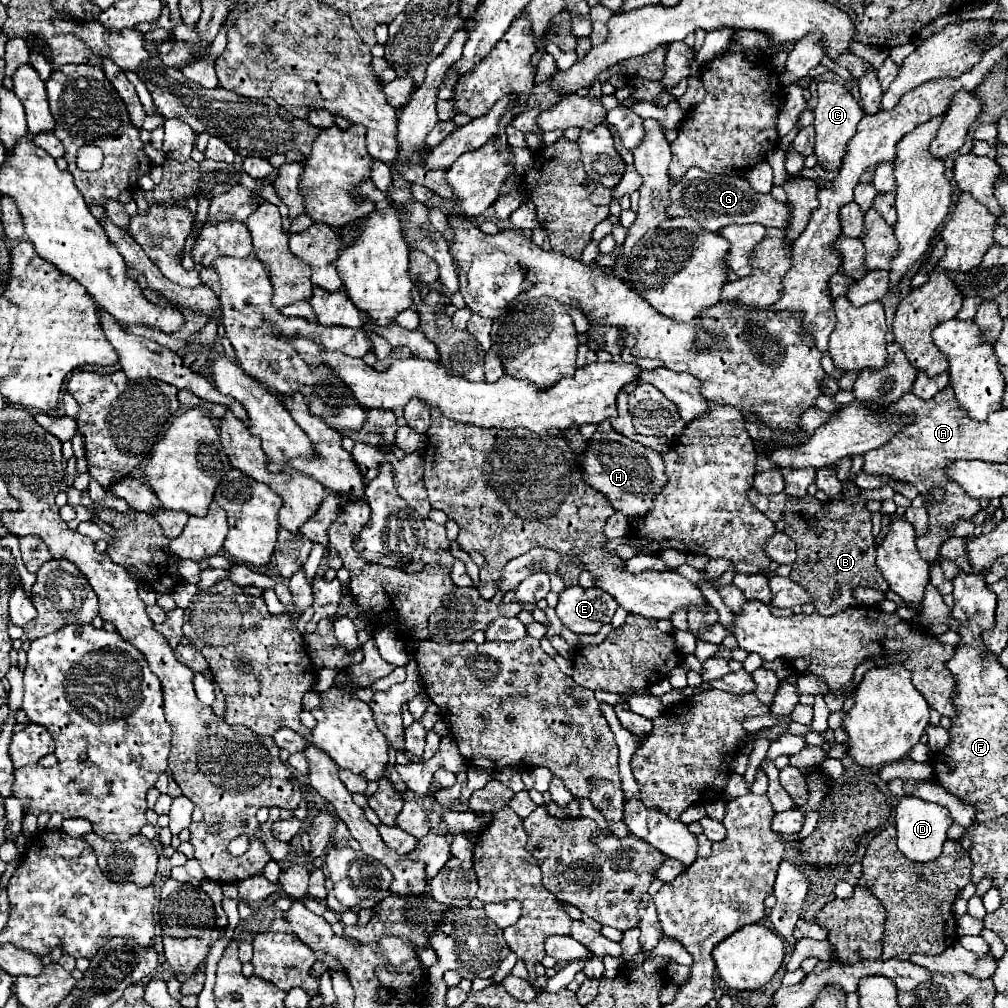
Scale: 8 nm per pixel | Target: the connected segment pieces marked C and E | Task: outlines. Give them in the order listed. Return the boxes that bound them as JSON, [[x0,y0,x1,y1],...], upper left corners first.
[[814,81,862,171],[556,585,616,633]]

